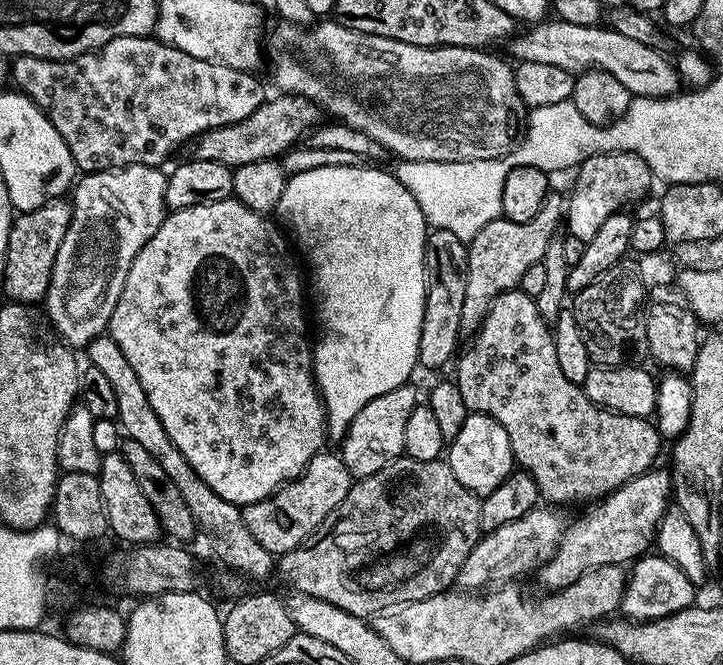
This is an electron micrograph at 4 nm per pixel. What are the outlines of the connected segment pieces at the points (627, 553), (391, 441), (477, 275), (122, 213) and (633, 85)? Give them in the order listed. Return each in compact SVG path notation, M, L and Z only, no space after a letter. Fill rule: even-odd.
M649 470L642 476L635 476L621 488L615 488L597 503L590 512L580 517L574 524L569 523L564 530L564 536L558 542L556 553L538 569L538 577L548 590L555 590L562 586L570 586L574 578L582 578L586 570L594 570L598 566L611 564L627 565L635 562L653 547L656 539L656 527L664 516L664 511L670 506L672 500L672 478L667 471L656 472Z
M411 383L398 386L398 390L390 390L390 394L382 394L374 398L374 402L366 402L366 406L358 410L354 422L350 422L344 439L338 444L340 461L346 466L349 477L359 478L378 474L382 466L404 455L406 421L410 419L410 410L414 410L418 403L418 397L412 387Z
M556 190L549 191L542 210L530 218L530 222L510 222L503 218L492 220L468 244L468 265L466 266L466 298L462 302L461 337L471 338L482 326L494 298L503 292L519 289L522 274L530 266L541 263L546 254L546 246L557 239L556 227L566 220L566 200Z
M135 164L125 168L111 168L105 172L90 172L75 181L70 196L70 226L66 230L66 238L62 238L62 246L58 246L58 258L54 258L50 286L42 301L42 307L56 335L73 349L87 349L90 341L107 333L114 306L118 306L118 298L122 298L122 286L126 286L126 274L130 274L130 266L138 250L142 250L142 246L154 238L158 226L162 226L166 215L164 199L168 178L160 171L159 167Z
M549 18L522 32L513 35L510 40L517 61L546 62L546 66L562 66L562 70L573 74L589 70L614 74L614 78L618 78L618 82L622 82L633 97L674 96L681 91L682 81L677 65L671 59L668 61L665 53L642 46L642 42L625 38L607 26L574 26L574 22Z

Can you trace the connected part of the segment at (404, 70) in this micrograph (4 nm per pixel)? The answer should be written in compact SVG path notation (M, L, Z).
M328 18L323 22L316 22L311 27L304 27L302 25L287 24L285 22L277 23L277 28L273 30L272 37L267 37L266 40L266 56L272 59L272 80L277 84L281 93L290 96L305 96L310 102L314 102L325 113L328 112L333 121L350 126L354 130L362 130L362 134L370 134L370 138L374 138L376 142L381 144L387 153L393 152L396 158L400 160L417 160L418 162L458 162L459 160L489 160L490 158L498 158L499 156L505 156L511 148L516 147L518 143L518 137L522 132L522 125L526 120L526 105L522 102L522 98L516 92L516 73L513 65L507 64L500 56L495 56L495 51L485 50L483 48L459 48L453 44L445 44L439 48L423 48L422 46L414 46L410 42L398 42L394 38L382 38L381 36L375 36L374 34L366 34L365 32L359 32L353 28L348 28L345 24L337 22L335 19Z

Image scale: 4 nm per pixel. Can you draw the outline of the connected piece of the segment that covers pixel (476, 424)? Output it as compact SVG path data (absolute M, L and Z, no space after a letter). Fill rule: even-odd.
M481 412L469 414L466 422L462 422L462 430L447 445L446 459L450 470L454 470L454 478L462 482L466 490L470 490L481 498L489 496L498 486L502 486L505 478L512 475L514 461L510 438L506 438L506 430L494 418Z

